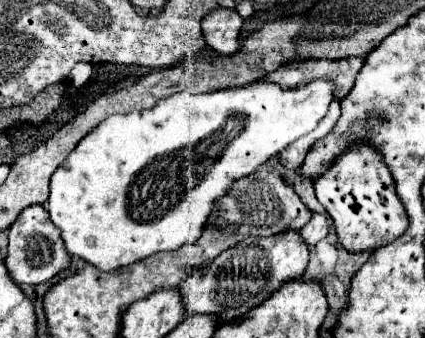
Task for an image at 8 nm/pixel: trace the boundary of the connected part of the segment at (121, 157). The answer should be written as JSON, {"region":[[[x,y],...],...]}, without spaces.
{"region":[[[316,78],[304,86],[292,88],[292,90],[284,90],[280,86],[276,86],[274,82],[264,82],[264,80],[256,80],[252,84],[246,86],[236,86],[236,88],[224,88],[224,90],[214,90],[214,92],[206,92],[206,94],[194,94],[194,92],[178,92],[172,94],[168,98],[158,100],[152,108],[146,110],[134,110],[128,114],[114,114],[110,118],[106,118],[102,124],[98,124],[90,134],[86,134],[76,148],[68,154],[68,158],[64,160],[62,166],[58,166],[58,170],[52,174],[50,180],[50,198],[48,198],[48,212],[50,218],[54,222],[54,226],[60,230],[60,236],[66,244],[68,254],[78,256],[82,260],[86,260],[88,264],[94,264],[98,270],[102,272],[112,272],[120,266],[128,266],[134,264],[150,254],[156,252],[164,252],[164,250],[178,250],[182,244],[190,244],[196,242],[198,234],[202,232],[202,226],[208,222],[214,202],[226,194],[226,190],[230,188],[232,182],[236,182],[238,178],[254,172],[260,164],[264,164],[266,160],[270,160],[272,156],[280,154],[288,144],[296,142],[298,138],[310,134],[320,120],[326,116],[330,102],[334,100],[334,82],[326,80],[326,78]]]}

